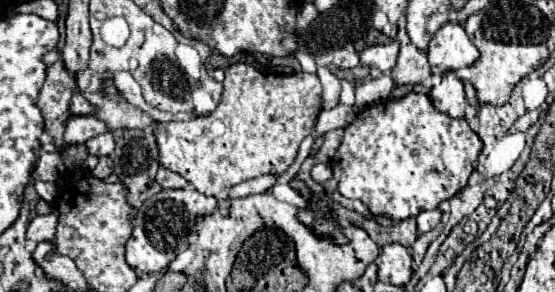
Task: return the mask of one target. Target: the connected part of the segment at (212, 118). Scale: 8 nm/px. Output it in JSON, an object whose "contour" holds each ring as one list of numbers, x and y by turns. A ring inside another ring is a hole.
{"contour":[[239,63,225,71,223,95,217,109,205,117,191,121,169,121,157,123,155,137,159,145,161,165,183,175,195,189,207,197,217,197,223,189,237,183,249,181,261,175,281,177,297,157,301,141,313,133,317,115,321,111,321,81,317,75,293,73,293,75,271,75,261,73,251,65]]}

